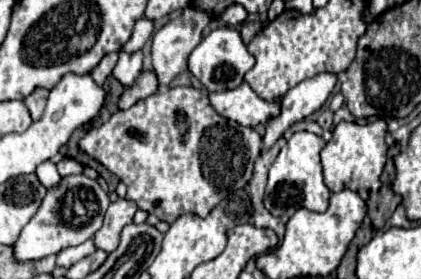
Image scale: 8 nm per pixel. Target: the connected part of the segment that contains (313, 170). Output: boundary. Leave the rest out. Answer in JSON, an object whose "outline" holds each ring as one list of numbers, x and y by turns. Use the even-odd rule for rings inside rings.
{"outline":[[296,132,286,146,276,156,270,166,268,186,264,194,264,208,282,220,288,220,298,208,308,208,314,212,326,212,330,190,322,182,322,166,320,166,320,150,324,148,324,140,312,132]]}

